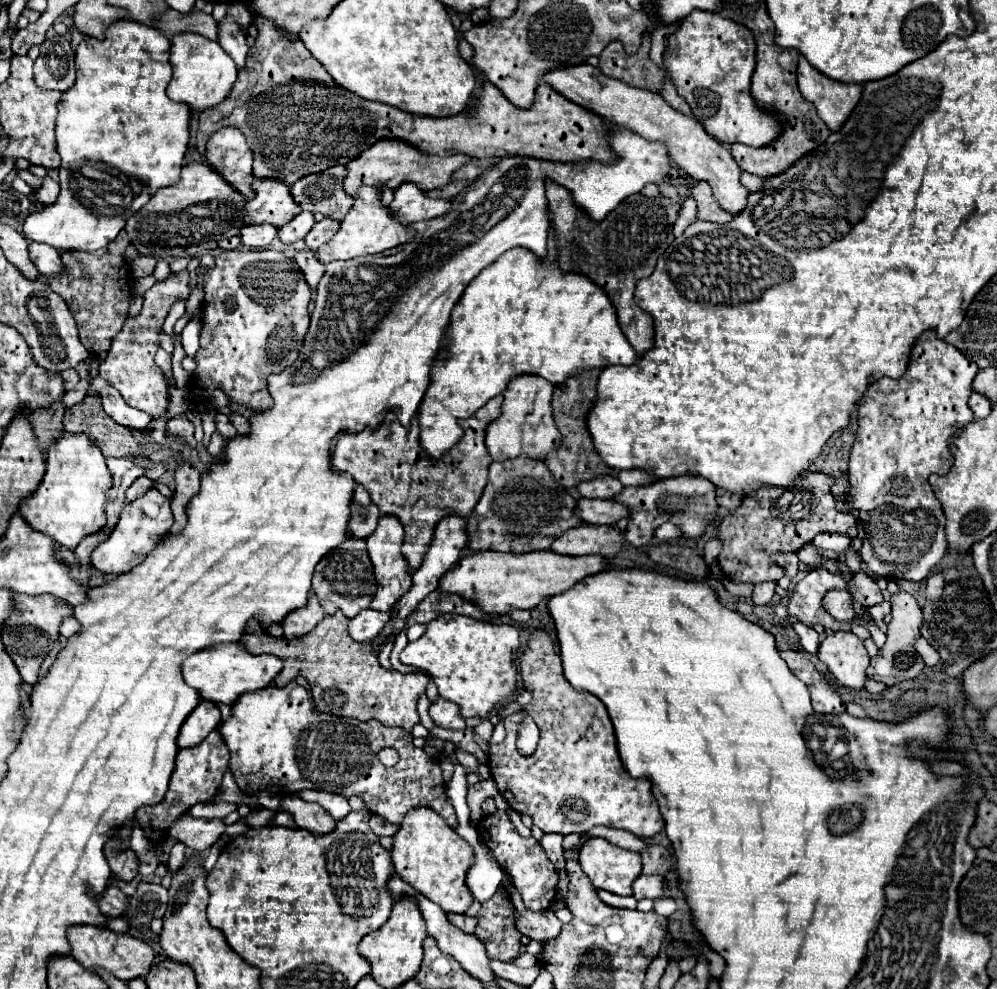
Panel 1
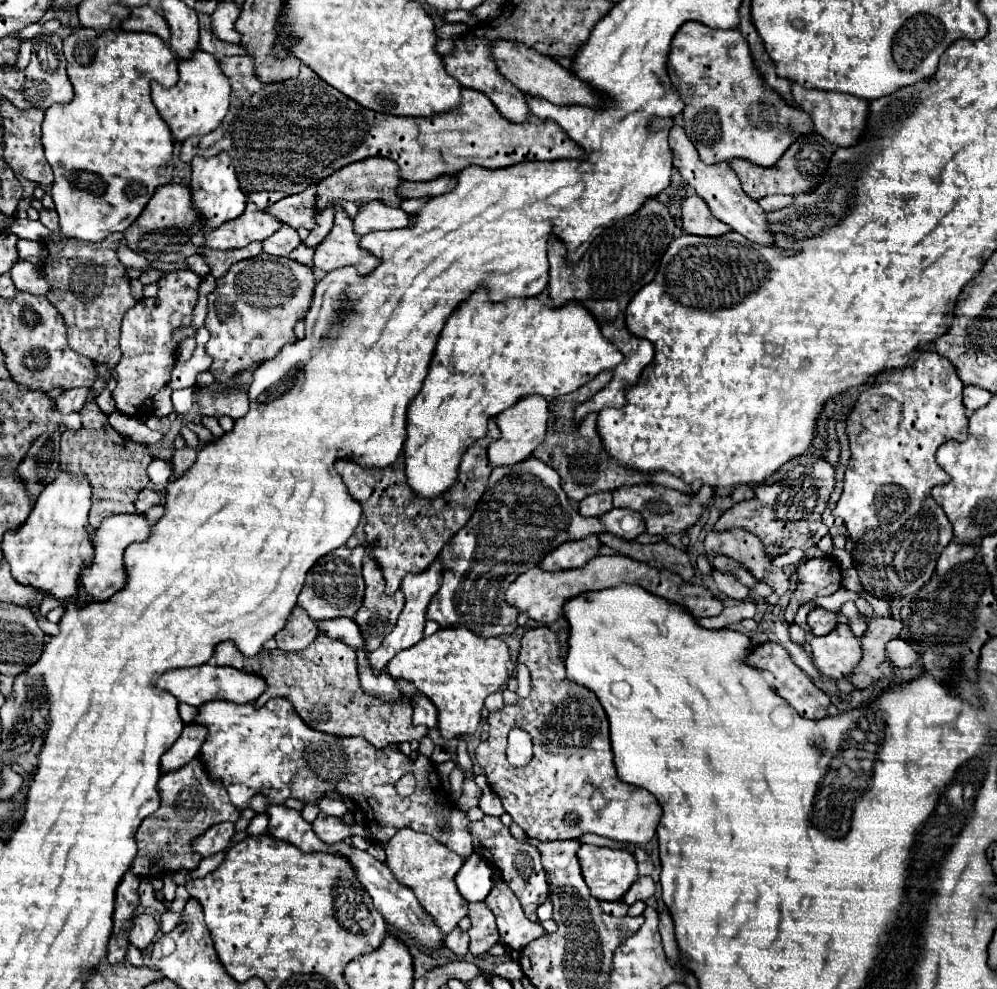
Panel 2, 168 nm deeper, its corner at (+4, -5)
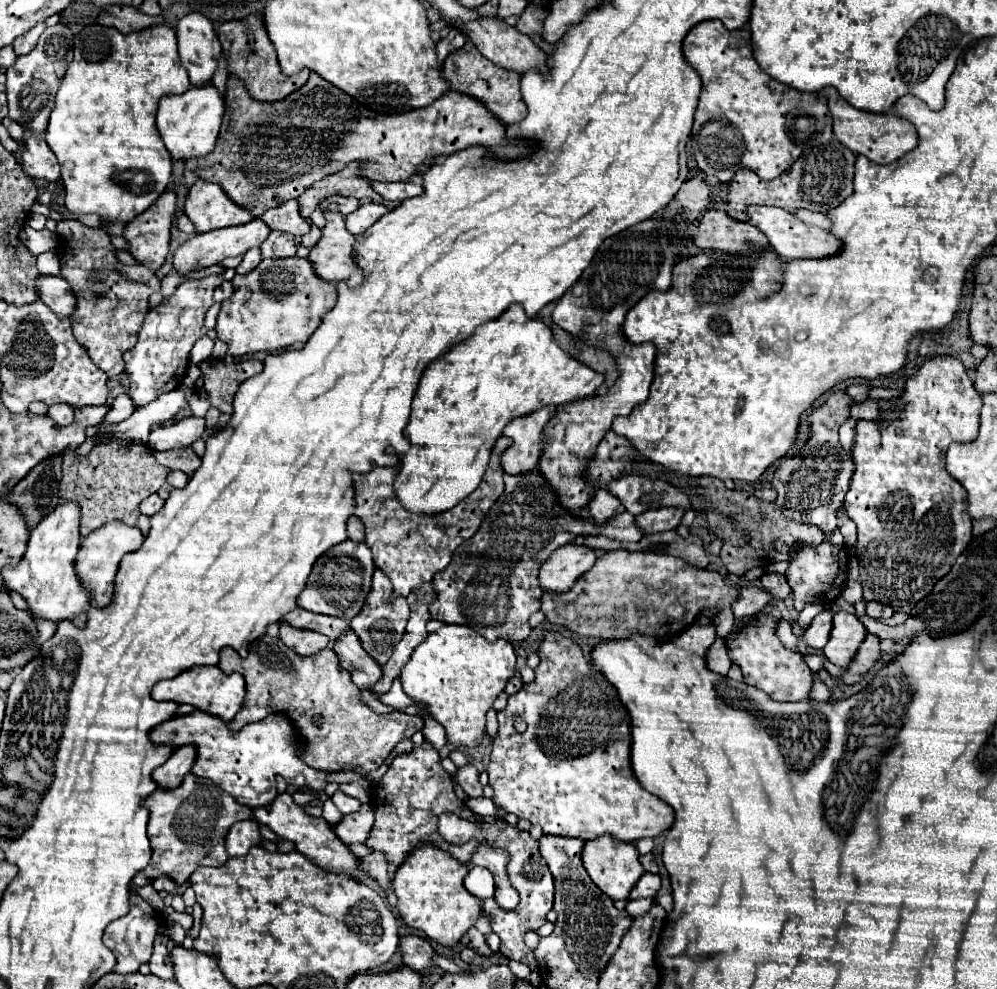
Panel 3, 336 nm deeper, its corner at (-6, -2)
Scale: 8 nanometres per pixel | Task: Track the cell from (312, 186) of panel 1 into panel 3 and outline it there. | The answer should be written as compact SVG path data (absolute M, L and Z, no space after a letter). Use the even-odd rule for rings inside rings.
M296 200L286 202L278 208L266 210L266 214L262 214L262 220L270 230L280 230L280 232L286 232L292 236L302 236L310 230L308 220L304 220L298 214L298 202Z

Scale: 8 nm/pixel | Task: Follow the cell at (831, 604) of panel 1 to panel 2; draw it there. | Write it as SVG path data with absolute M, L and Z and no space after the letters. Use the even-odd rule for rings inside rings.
M816 607L808 613L808 625L812 627L814 635L828 635L838 625L838 615L824 607Z

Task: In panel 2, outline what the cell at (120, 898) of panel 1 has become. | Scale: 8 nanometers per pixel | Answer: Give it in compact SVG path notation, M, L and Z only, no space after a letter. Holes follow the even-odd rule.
M138 915L136 919L132 919L132 929L128 929L128 941L138 947L138 949L146 949L148 943L154 939L158 931L158 923L152 915Z

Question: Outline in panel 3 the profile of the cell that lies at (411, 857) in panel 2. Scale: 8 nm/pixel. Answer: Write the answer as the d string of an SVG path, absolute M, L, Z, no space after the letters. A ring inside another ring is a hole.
M418 846L410 858L396 870L392 888L398 898L396 910L402 920L440 946L456 946L460 938L474 926L482 912L482 902L474 898L464 886L468 866L454 862L444 850L434 850L434 846Z

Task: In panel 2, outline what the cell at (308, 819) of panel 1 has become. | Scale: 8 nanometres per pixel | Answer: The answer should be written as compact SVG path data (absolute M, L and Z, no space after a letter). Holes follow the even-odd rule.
M320 813L314 823L312 823L316 835L324 841L324 843L338 843L344 841L346 837L350 837L350 829L342 823L342 819L338 817L328 817L324 813Z

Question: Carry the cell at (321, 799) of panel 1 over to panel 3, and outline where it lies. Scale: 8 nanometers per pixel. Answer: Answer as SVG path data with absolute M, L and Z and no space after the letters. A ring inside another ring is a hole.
M336 792L336 794L332 796L332 802L336 804L336 808L338 808L342 814L354 814L354 812L358 812L360 806L362 806L358 798L346 796L346 794L342 794L342 792Z

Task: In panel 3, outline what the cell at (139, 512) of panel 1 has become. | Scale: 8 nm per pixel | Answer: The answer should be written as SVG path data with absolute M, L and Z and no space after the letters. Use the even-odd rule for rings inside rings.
M106 522L106 526L94 530L88 538L82 540L80 550L74 558L74 566L76 566L76 574L80 584L90 592L90 598L96 606L104 608L110 604L112 594L114 594L114 576L118 570L118 564L122 560L124 554L134 552L142 546L144 536L136 526L126 526L124 522Z

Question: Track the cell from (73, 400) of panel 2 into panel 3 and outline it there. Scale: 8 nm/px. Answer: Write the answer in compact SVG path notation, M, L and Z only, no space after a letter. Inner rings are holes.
M54 404L48 408L48 416L58 424L58 426L68 426L74 418L74 408L68 404Z

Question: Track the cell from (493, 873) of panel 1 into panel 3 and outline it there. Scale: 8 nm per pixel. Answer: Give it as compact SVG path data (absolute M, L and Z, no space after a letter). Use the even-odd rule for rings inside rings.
M478 866L470 868L470 872L464 880L464 886L470 894L474 894L480 900L494 896L494 876L486 868L478 868Z

